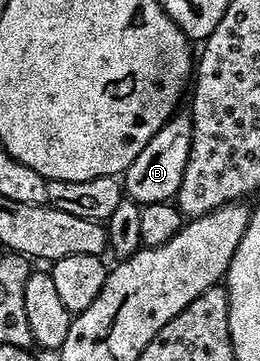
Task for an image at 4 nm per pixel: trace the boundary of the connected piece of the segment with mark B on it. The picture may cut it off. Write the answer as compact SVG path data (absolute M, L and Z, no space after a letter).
M180 111L171 117L163 127L138 151L138 159L122 174L122 189L127 200L143 207L150 203L172 201L176 192L182 187L182 175L190 159L192 142L192 118L187 112Z

